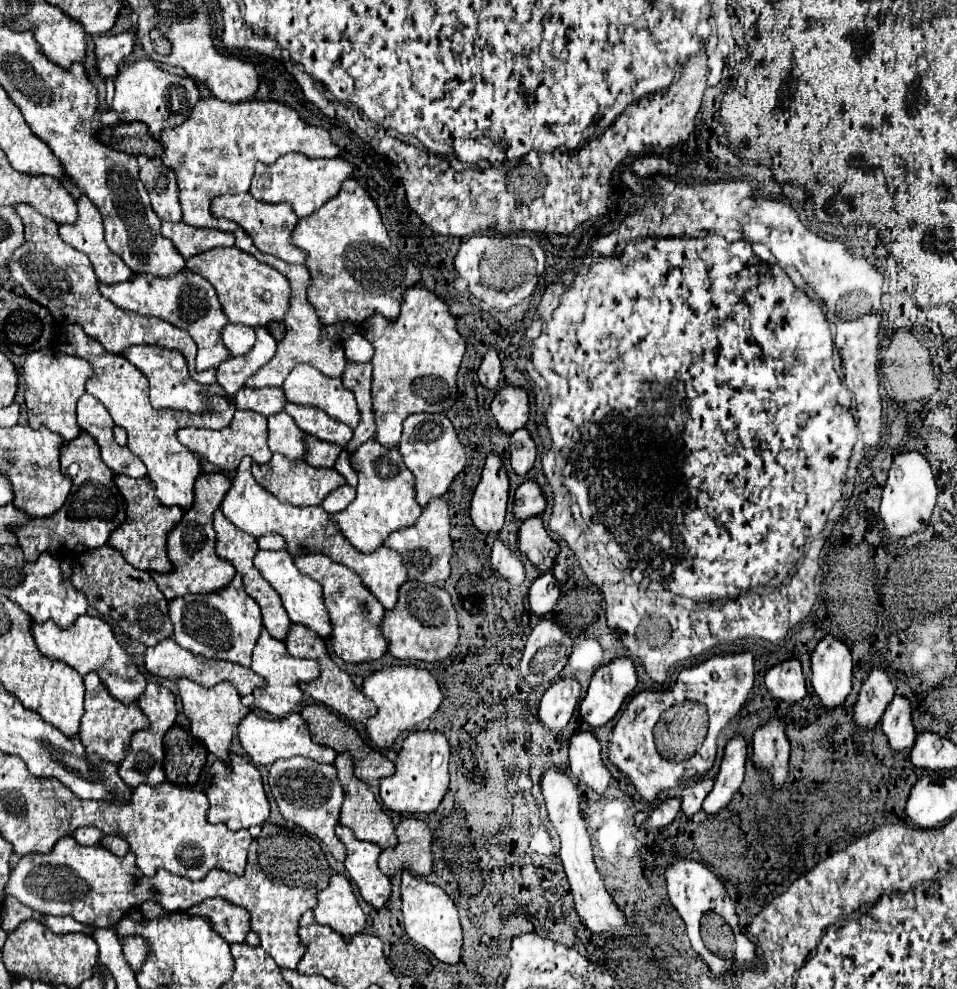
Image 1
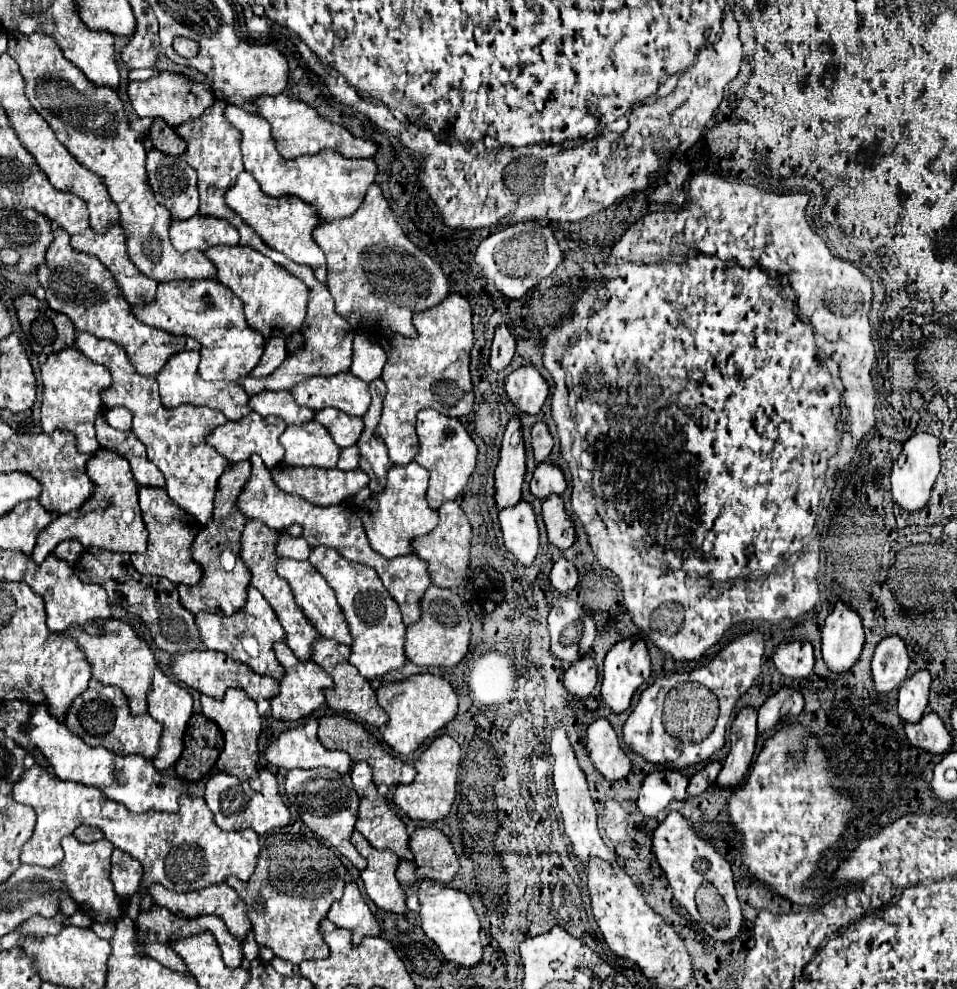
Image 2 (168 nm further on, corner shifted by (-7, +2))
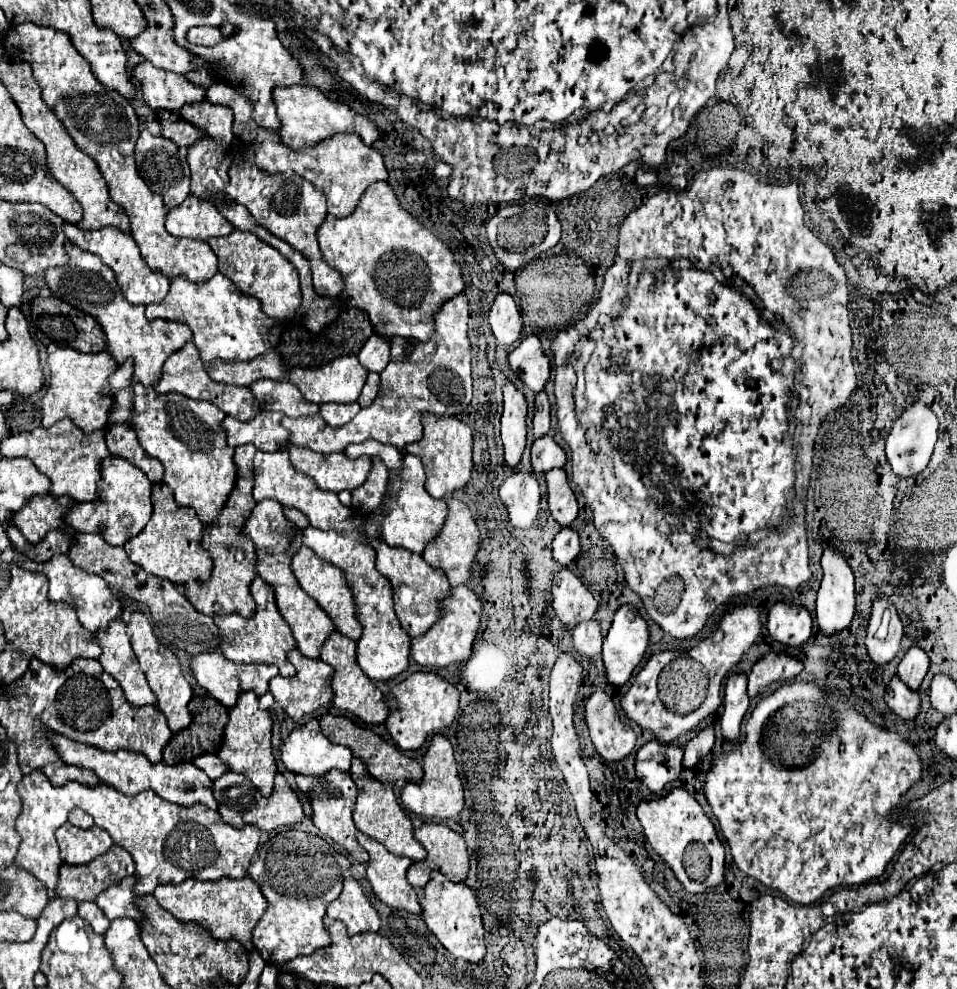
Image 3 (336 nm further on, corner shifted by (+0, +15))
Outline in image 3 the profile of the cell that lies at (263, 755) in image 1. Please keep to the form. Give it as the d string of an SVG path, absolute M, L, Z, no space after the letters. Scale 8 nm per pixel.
M313 717L301 727L293 729L281 743L281 761L293 773L317 775L329 769L347 771L351 765L351 751L343 745L333 745L319 729L319 721Z

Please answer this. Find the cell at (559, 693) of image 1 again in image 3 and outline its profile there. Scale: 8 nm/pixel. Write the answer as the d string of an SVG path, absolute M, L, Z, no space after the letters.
M585 621L573 629L573 649L583 661L595 661L601 655L601 629L597 621Z

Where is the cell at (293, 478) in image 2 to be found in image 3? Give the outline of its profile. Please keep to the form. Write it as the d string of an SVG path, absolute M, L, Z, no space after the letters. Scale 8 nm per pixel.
M293 447L289 449L289 457L295 471L313 477L319 489L333 493L343 489L357 489L367 479L371 469L371 459L367 455L349 459L343 453L319 455L305 447Z

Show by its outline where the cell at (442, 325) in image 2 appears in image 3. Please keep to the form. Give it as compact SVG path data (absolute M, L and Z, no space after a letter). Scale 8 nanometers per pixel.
M465 293L447 299L433 319L435 333L427 343L413 341L413 345L409 345L409 339L405 337L391 339L391 361L381 371L379 397L373 405L361 409L349 425L333 429L331 425L325 425L319 413L283 417L281 425L289 431L289 447L307 447L315 453L329 455L343 451L349 443L375 439L403 451L405 445L421 439L423 411L433 411L437 415L459 415L465 411L471 401L471 345L467 339L469 303Z

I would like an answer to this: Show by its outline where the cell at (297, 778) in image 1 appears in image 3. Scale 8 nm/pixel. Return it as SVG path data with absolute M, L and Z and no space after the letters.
M331 769L323 775L301 775L295 773L295 785L301 789L301 793L307 797L307 801L311 803L313 809L313 817L311 821L315 823L315 827L331 841L335 841L337 845L341 845L349 855L353 855L359 863L367 863L369 855L357 845L355 841L355 825L351 819L351 811L355 805L355 797L357 797L357 787L351 779L349 773L339 771L339 769Z

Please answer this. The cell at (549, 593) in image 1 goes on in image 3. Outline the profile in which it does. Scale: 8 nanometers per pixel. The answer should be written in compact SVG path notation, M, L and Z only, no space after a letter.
M563 527L563 529L555 535L551 547L553 547L553 559L555 559L559 565L567 567L567 565L577 557L577 553L579 553L579 549L581 549L579 535L577 535L571 527Z

